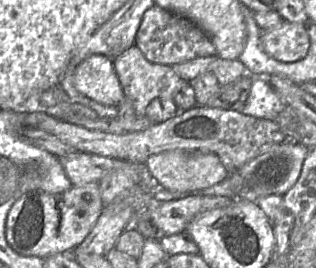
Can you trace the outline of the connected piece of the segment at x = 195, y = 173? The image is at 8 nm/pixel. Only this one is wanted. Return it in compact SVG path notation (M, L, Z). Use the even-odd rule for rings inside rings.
M166 151L150 156L146 165L159 187L178 193L198 192L222 182L228 175L219 157L212 153Z

